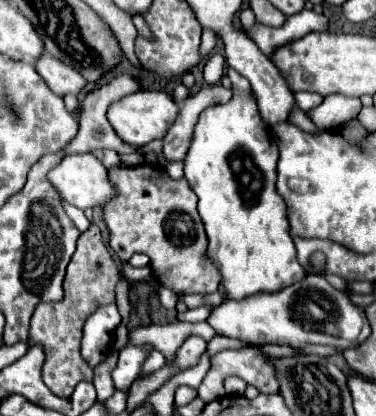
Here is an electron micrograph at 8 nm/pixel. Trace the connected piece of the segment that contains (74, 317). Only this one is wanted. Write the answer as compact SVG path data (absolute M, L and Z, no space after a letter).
M89 226L77 240L77 250L69 262L65 276L65 296L61 302L41 302L35 308L31 320L31 344L45 346L43 382L61 398L69 398L73 388L81 380L93 380L93 368L81 356L81 336L85 320L101 306L115 304L115 288L123 280L119 266L111 258L107 246L103 244L97 226Z

